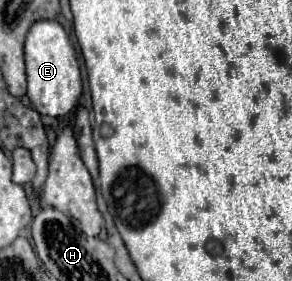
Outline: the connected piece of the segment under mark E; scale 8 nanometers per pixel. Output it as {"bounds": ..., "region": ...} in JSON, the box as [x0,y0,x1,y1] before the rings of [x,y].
{"bounds":[25,20,83,116],"region":[[[39,20],[27,32],[25,40],[25,66],[27,66],[27,98],[31,108],[47,116],[65,116],[71,112],[83,92],[83,80],[75,48],[68,34],[55,20]]]}

